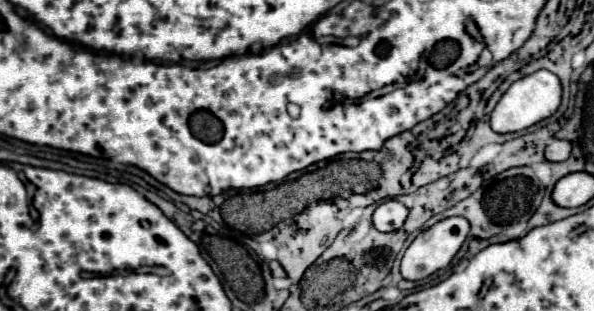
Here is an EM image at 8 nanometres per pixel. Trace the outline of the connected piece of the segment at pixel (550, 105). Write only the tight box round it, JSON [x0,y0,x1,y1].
[491,69,561,133]

